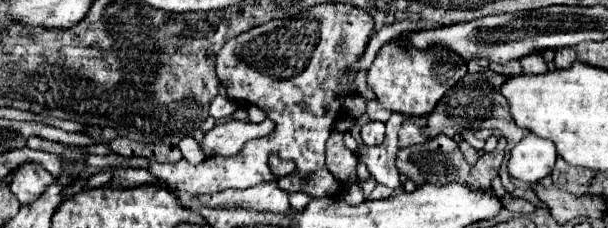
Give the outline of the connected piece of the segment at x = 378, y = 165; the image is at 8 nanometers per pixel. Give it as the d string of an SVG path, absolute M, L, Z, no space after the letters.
M392 114L392 118L386 123L385 139L376 148L368 150L368 148L358 148L358 158L366 164L366 168L370 170L370 174L376 178L376 182L396 190L402 186L400 182L400 172L396 170L394 164L394 156L398 150L398 130L404 122L404 114Z

